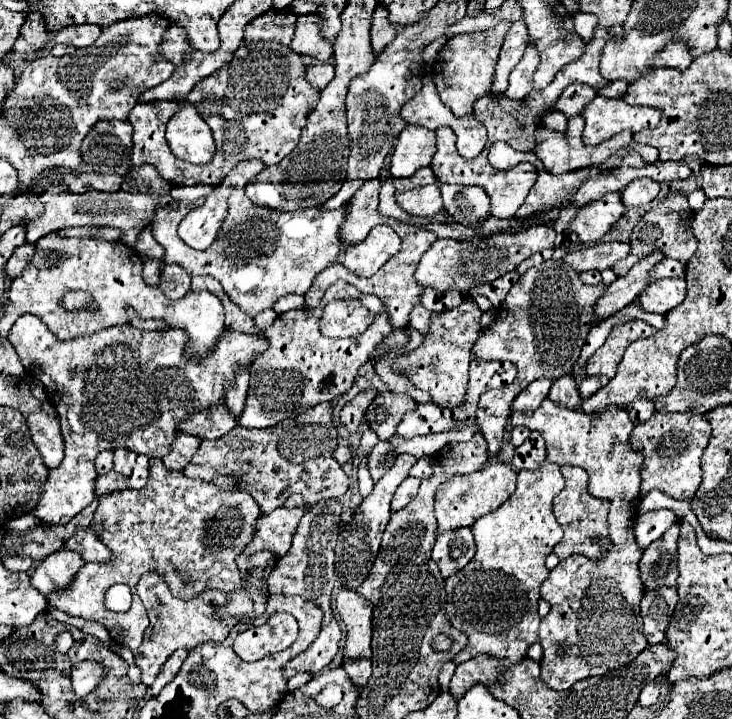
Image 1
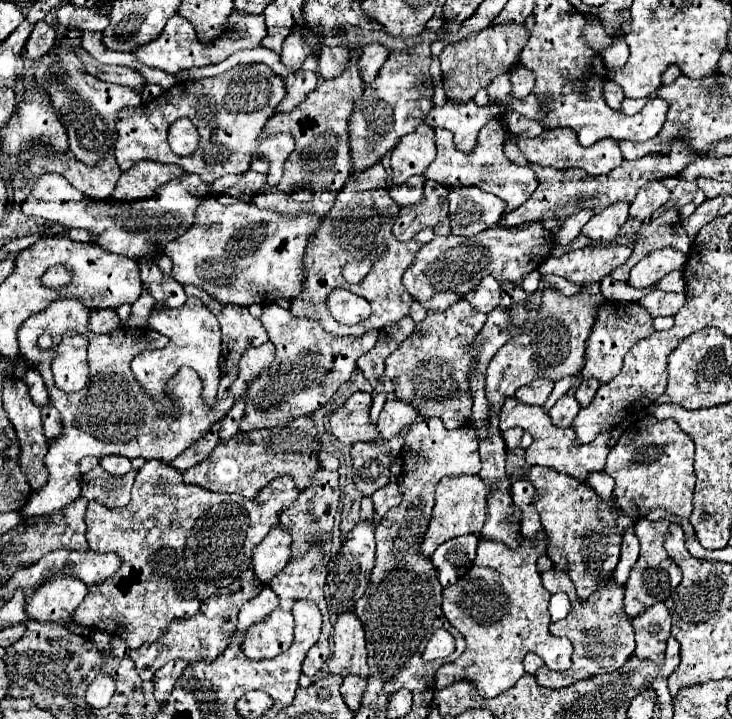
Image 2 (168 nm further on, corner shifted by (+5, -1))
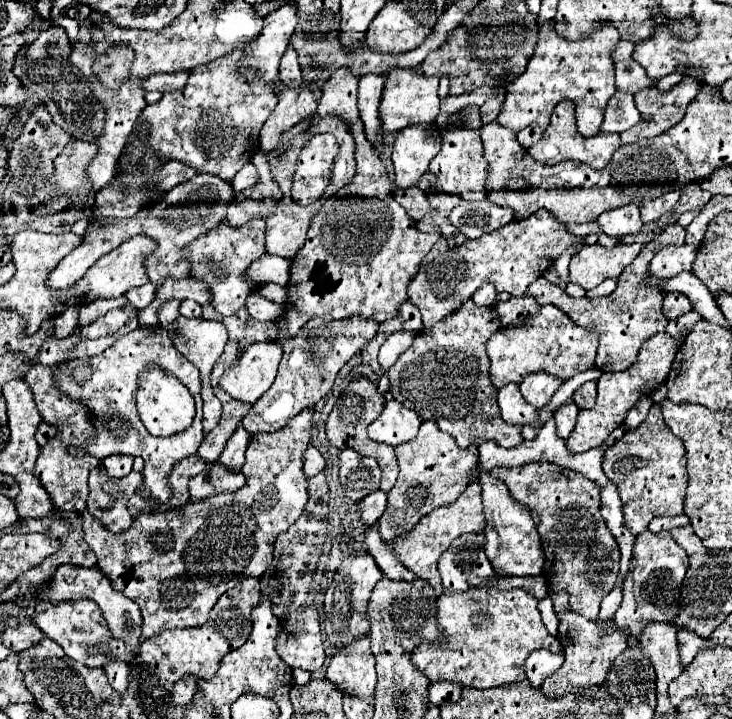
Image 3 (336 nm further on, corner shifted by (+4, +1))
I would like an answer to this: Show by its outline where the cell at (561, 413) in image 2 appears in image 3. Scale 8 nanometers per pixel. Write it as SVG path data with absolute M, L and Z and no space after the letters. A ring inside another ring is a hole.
M569 402L569 404L563 404L557 408L557 412L553 414L553 418L557 422L557 436L567 438L571 434L571 430L575 428L575 422L577 422L577 414L579 414L579 408L575 402Z

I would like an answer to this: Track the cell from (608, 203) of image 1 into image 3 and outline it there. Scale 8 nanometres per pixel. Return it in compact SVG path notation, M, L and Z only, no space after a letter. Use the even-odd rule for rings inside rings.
M629 204L605 212L597 218L597 224L607 236L615 236L615 238L621 238L625 234L635 234L643 226L637 204Z

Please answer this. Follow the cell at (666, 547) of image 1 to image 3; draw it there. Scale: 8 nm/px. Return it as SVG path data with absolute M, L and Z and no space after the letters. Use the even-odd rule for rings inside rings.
M645 530L637 536L631 568L625 576L623 602L615 612L615 622L621 628L629 628L631 638L637 638L647 622L673 622L679 610L679 592L681 582L687 572L689 560L685 550L671 538L669 532L651 532Z

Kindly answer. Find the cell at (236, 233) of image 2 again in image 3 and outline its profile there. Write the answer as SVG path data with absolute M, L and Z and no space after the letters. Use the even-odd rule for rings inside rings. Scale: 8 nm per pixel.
M251 218L241 228L233 228L223 220L213 230L209 230L209 234L203 234L201 238L197 238L197 242L185 246L185 260L189 260L189 266L193 266L191 276L209 286L213 308L225 316L245 306L247 296L261 288L259 282L249 278L249 266L255 260L259 260L263 254L265 254L263 218Z

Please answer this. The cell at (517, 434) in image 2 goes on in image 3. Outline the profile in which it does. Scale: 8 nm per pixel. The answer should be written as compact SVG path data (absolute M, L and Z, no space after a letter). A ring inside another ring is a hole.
M467 300L459 310L439 320L433 328L417 332L413 344L397 358L397 362L387 370L391 380L391 396L401 402L405 408L417 412L423 420L435 422L443 432L451 434L461 448L471 444L481 444L485 440L495 440L503 448L513 448L523 442L521 426L511 426L501 422L499 406L497 406L497 390L489 380L489 356L485 352L487 340L497 332L499 316L495 308L479 308L473 300Z

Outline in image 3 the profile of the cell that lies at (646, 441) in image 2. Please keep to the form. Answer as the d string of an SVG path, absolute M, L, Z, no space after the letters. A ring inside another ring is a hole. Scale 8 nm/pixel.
M651 406L647 418L633 430L627 430L623 438L605 450L603 458L605 476L617 484L623 502L625 526L637 536L641 534L651 518L667 514L683 514L685 490L687 490L687 456L683 442L673 436L669 426L663 422L661 408Z

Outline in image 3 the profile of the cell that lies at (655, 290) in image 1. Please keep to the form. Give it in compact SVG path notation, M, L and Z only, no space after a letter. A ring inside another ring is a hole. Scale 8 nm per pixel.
M671 292L665 294L665 298L663 298L663 314L665 314L667 320L673 320L673 318L677 318L677 316L689 312L689 310L691 310L691 302L689 302L687 296L671 294Z

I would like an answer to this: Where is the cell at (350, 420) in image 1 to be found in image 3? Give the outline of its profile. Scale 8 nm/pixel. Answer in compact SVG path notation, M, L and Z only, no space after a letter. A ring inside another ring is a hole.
M357 378L345 388L343 396L335 402L335 408L329 414L325 426L327 426L327 438L331 440L333 446L337 446L337 448L347 448L347 446L355 448L357 452L361 452L365 456L373 456L379 462L379 466L383 470L383 478L381 478L379 488L383 492L389 492L389 488L393 488L393 484L397 480L397 474L399 474L399 464L397 464L397 458L395 458L395 450L393 450L393 446L373 442L367 436L367 428L383 412L383 404L385 404L385 398L377 392L377 386L373 382L369 382L367 378Z

